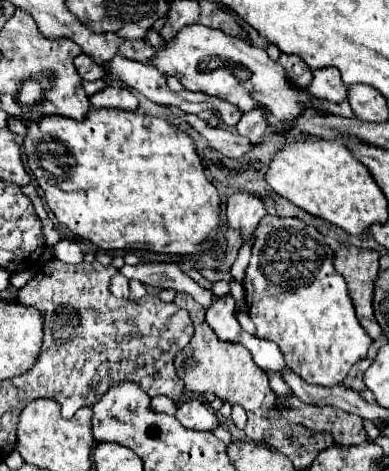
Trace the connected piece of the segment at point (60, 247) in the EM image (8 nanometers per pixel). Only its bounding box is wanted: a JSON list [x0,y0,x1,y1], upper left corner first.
[54,239,84,265]

